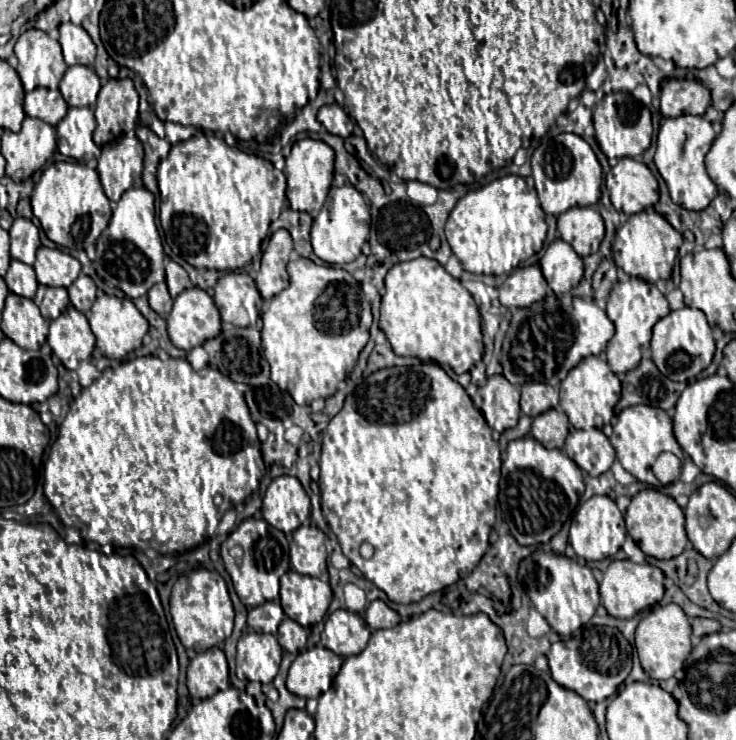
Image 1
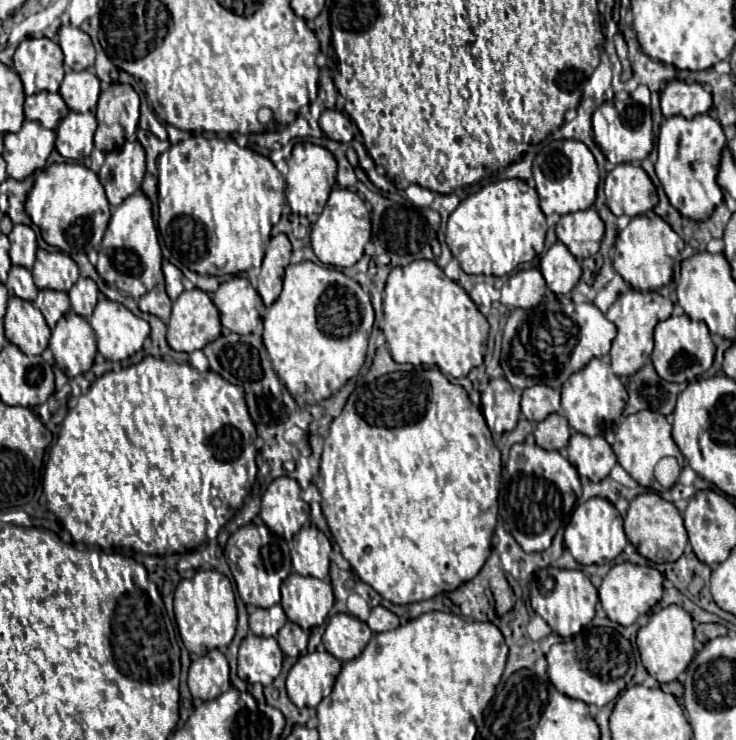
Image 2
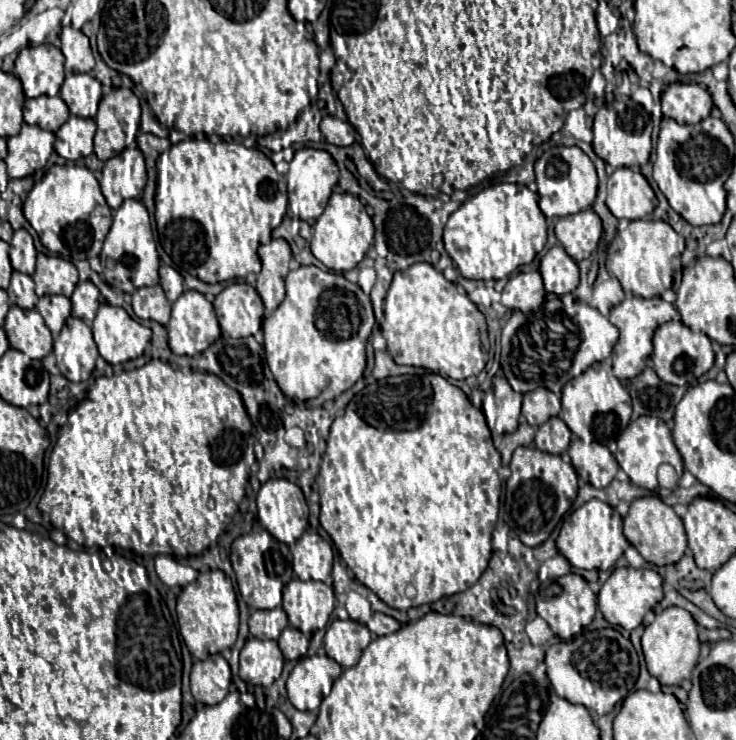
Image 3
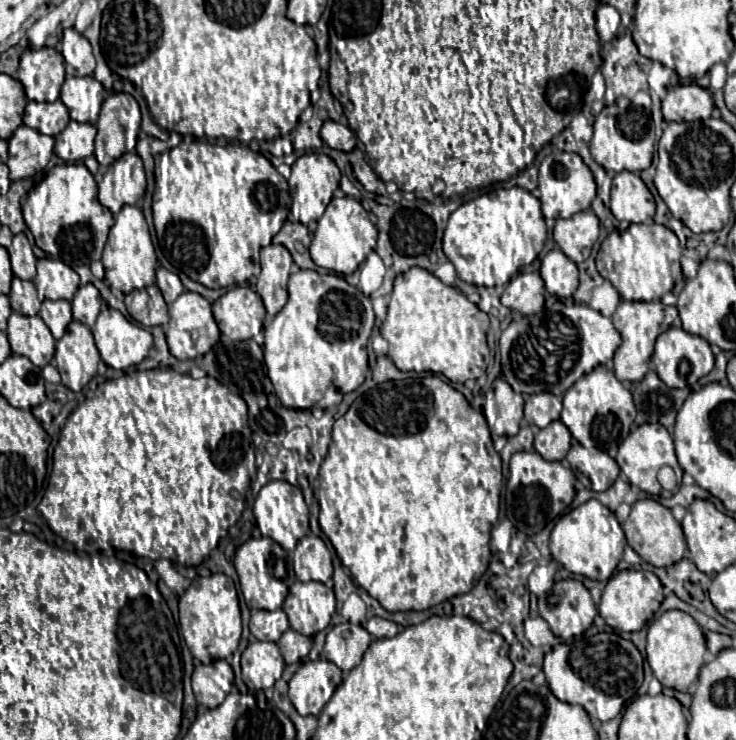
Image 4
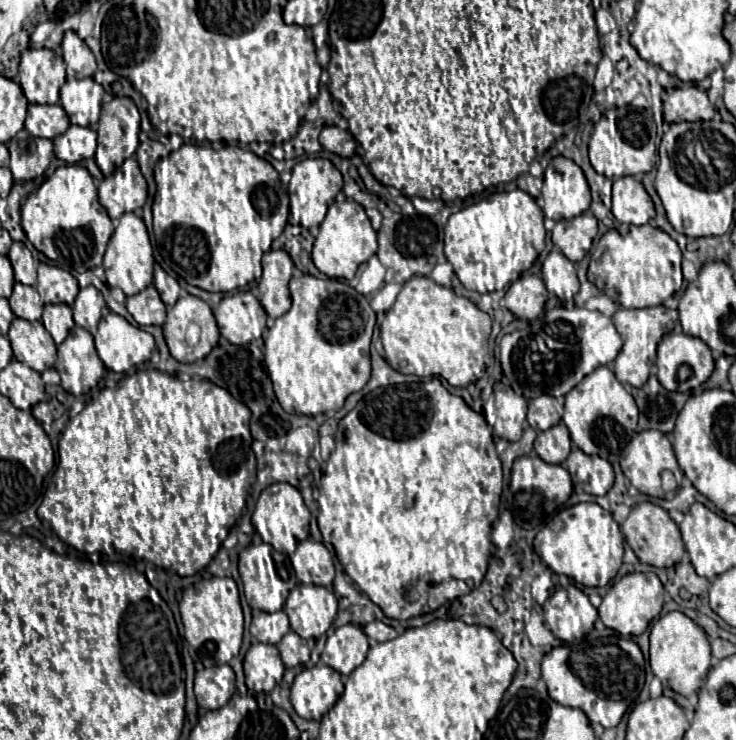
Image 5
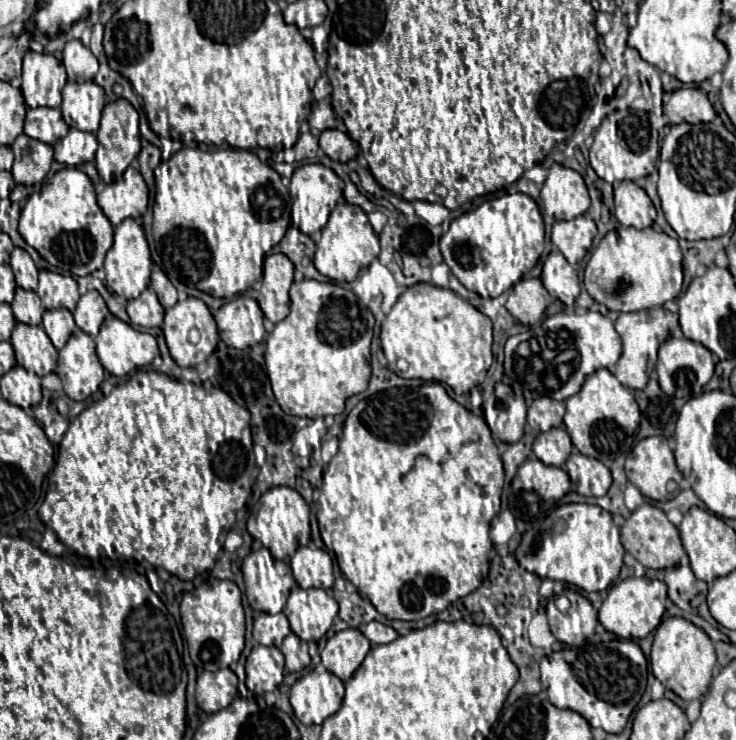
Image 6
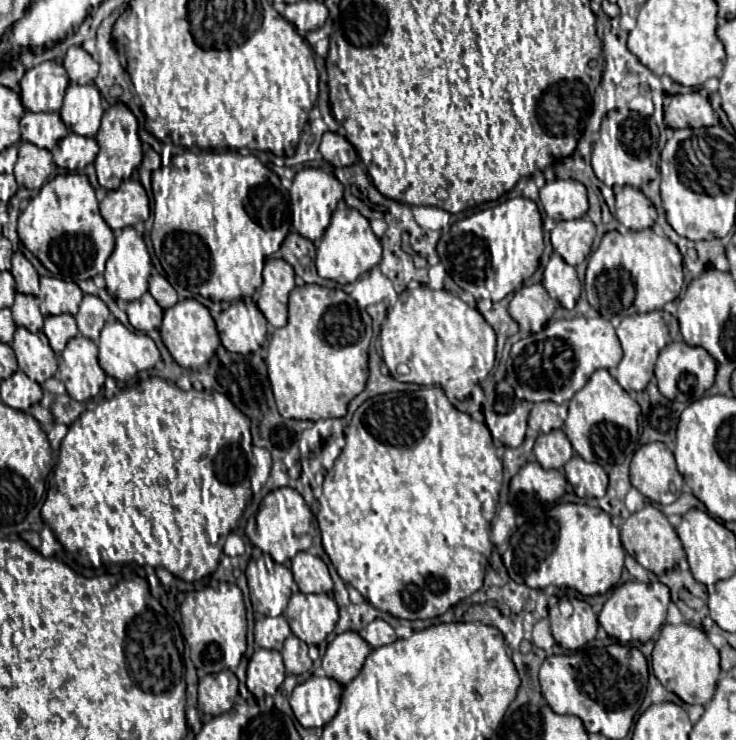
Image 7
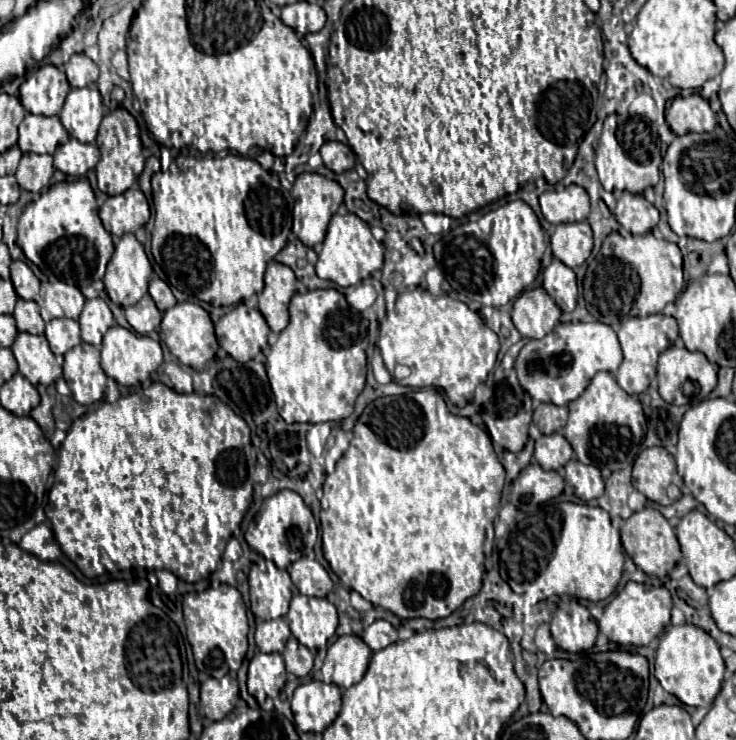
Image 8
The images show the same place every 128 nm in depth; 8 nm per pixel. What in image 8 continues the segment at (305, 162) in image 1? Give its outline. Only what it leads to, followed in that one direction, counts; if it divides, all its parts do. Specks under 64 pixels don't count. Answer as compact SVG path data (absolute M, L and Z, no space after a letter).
M304 172L296 178L293 183L292 194L295 194L296 200L292 207L292 230L297 238L300 238L302 244L314 248L316 244L324 242L326 228L330 224L330 218L336 214L338 206L344 200L344 190L336 180L330 180L326 176L314 174L314 172Z

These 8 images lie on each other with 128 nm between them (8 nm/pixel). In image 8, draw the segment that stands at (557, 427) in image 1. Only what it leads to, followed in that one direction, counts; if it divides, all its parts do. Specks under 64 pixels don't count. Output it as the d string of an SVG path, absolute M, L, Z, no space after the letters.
M554 432L550 436L542 436L536 440L534 458L544 470L556 470L560 472L564 464L572 458L572 446L562 436L562 432Z

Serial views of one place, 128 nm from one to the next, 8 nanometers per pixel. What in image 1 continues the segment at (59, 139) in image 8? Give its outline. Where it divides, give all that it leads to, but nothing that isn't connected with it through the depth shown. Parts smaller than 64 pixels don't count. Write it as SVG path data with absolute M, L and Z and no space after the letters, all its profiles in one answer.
M36 88L26 94L24 100L24 112L26 116L40 118L50 126L56 126L68 112L68 106L58 90L48 88Z

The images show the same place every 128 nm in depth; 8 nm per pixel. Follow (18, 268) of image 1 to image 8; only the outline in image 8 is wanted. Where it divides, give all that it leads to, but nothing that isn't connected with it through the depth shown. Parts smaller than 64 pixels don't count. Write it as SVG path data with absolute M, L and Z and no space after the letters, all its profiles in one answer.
M18 300L16 310L14 310L14 320L20 332L30 332L30 334L44 334L44 320L40 316L40 308L36 302L28 300Z

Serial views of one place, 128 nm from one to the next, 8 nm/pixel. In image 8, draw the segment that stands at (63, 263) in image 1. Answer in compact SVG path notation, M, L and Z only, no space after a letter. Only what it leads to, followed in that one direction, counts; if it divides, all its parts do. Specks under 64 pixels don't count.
M44 282L42 284L44 306L54 318L72 318L78 320L86 298L76 286L66 282Z

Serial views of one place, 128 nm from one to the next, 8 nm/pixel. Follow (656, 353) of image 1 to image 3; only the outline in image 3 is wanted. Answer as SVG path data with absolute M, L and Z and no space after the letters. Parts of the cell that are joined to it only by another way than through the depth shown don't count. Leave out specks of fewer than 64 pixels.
M670 320L662 324L654 334L654 352L652 352L654 372L660 376L660 380L676 386L696 386L698 378L706 374L714 364L714 350L710 344L710 338L706 334L692 332L688 326L684 326L680 320Z

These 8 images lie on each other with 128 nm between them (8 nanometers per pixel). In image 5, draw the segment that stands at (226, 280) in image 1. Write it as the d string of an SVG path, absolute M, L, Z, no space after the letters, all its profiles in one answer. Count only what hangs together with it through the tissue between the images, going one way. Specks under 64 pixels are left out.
M250 292L226 295L214 308L220 334L232 344L248 344L262 336L267 314Z

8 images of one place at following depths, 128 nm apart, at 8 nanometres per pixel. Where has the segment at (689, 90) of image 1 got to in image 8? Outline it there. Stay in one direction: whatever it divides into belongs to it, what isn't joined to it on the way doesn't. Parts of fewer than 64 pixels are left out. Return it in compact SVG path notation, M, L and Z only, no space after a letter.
M700 94L676 96L666 110L666 122L678 136L688 132L712 132L716 128L716 114Z

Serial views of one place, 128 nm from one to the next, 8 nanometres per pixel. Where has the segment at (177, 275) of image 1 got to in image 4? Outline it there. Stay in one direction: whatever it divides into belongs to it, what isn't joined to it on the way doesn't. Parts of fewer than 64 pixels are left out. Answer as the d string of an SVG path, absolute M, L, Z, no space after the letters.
M158 268L158 270L156 270L156 284L158 284L158 288L162 290L164 300L166 300L168 304L172 304L172 302L184 292L184 286L182 286L180 278L178 278L174 272L166 270L166 268Z

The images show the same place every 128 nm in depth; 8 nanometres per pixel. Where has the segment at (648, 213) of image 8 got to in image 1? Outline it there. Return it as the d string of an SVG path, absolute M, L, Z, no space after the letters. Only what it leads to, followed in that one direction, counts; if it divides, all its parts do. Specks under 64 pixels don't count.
M622 158L608 174L606 188L612 206L624 214L642 212L658 202L658 182L644 162Z

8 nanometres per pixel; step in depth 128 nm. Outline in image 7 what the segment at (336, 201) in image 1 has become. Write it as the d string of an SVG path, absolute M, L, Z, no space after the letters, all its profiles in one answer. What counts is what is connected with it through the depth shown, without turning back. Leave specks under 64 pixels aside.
M342 208L332 214L330 226L326 228L322 242L318 246L316 254L316 270L322 278L334 280L338 284L348 284L354 282L360 274L372 270L374 266L380 264L382 258L382 248L380 240L374 236L370 222L354 208Z

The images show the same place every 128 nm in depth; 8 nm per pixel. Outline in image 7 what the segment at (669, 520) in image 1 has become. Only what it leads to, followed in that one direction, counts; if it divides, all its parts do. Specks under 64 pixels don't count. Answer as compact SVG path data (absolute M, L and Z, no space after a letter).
M646 504L642 510L634 512L620 528L620 536L622 536L622 546L624 550L638 562L642 564L646 570L654 572L654 574L664 574L666 570L670 570L672 566L676 566L682 558L684 558L684 550L680 544L680 538L676 534L676 530L670 526L668 518L654 508L652 504Z

